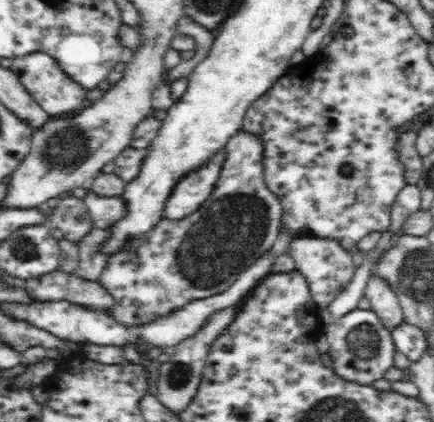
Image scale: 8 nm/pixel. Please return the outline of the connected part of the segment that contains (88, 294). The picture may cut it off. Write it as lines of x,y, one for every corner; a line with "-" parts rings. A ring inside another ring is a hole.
57,269
51,274
41,277
25,279
25,292
36,301
59,301
65,299
71,303
98,309
99,311
108,311
113,308
114,299
112,295
106,292
106,289
97,281
83,280
73,274
65,274

